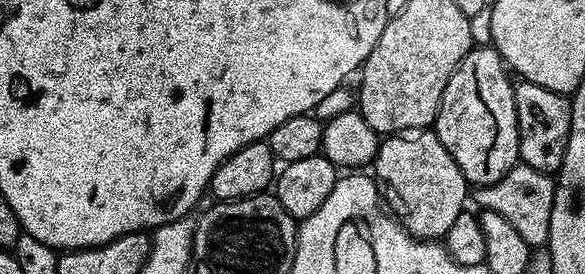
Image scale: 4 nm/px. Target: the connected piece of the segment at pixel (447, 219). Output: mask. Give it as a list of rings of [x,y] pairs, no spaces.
[[[425,136],[384,137],[371,168],[380,197],[403,229],[414,238],[441,240],[455,216],[466,209],[469,183],[441,140],[421,137]]]

